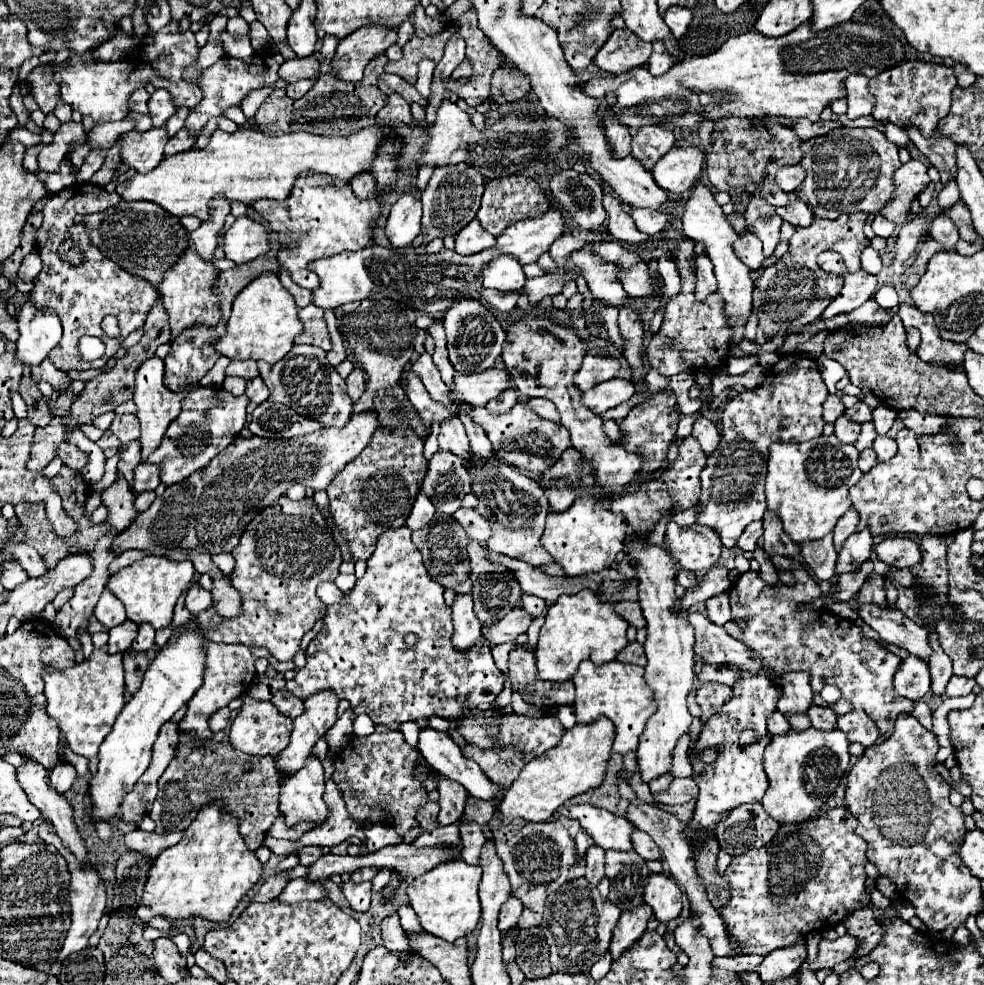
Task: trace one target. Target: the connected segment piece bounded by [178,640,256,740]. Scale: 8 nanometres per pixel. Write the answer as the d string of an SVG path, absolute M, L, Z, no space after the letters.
M206 640L206 666L204 666L204 680L202 686L196 690L196 694L188 702L186 716L180 720L180 732L194 732L198 740L210 740L212 730L208 726L208 720L214 712L228 706L230 700L242 696L242 692L248 692L252 680L256 676L254 670L254 656L250 650L242 644L216 644Z

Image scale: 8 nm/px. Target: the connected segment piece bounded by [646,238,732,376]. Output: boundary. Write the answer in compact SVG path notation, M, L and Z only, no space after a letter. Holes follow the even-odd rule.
M684 238L678 242L676 250L670 256L676 262L676 270L680 274L680 292L676 298L668 300L664 306L664 320L660 332L650 340L646 348L646 358L652 368L656 368L662 376L674 376L680 372L712 372L728 364L730 344L732 344L732 326L728 324L728 316L724 312L724 302L718 292L710 294L710 298L698 302L694 298L694 286L696 286L696 252L694 242ZM666 340L672 340L672 344L666 344Z

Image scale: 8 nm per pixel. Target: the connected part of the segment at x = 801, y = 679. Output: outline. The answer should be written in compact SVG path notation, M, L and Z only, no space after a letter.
M786 672L782 676L770 674L770 680L782 690L778 700L778 710L786 716L790 714L804 714L806 708L812 704L812 690L810 690L810 674L806 672Z

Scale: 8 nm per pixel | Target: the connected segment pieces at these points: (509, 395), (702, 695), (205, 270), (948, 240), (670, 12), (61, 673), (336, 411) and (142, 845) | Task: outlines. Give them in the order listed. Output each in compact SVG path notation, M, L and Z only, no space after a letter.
M506 388L498 398L490 400L490 402L486 404L486 408L488 408L490 412L494 412L494 414L502 414L502 412L510 410L516 402L518 402L518 394L516 394L516 390L514 390L514 388Z
M706 684L704 688L700 688L696 692L696 702L702 708L702 724L708 722L714 714L720 712L722 704L726 704L732 698L732 688L724 686L724 684Z
M186 250L178 262L174 264L174 268L170 268L160 282L160 294L166 306L166 312L170 316L170 330L172 330L172 338L178 336L182 330L194 326L194 324L206 324L206 326L214 326L220 320L220 300L214 294L214 284L218 280L220 268L214 266L212 260L204 260L200 258L194 250Z
M936 216L930 224L930 236L934 240L938 240L940 244L946 246L946 250L954 250L954 244L958 242L958 228L954 226L954 222L950 222L950 218L946 216Z
M668 8L666 10L666 26L670 28L670 32L676 36L676 38L682 38L690 20L692 20L692 10L690 8Z
M106 648L94 650L82 664L74 664L66 670L42 670L46 684L44 694L48 698L48 714L58 722L72 752L90 760L90 774L96 772L96 754L104 738L110 734L124 700L124 668L122 654L108 654Z
M294 344L292 350L274 366L266 362L258 362L260 376L270 390L270 400L288 400L288 406L302 416L314 416L314 420L322 420L324 428L334 426L342 428L348 424L352 416L352 400L346 394L346 384L340 374L328 364L326 352L314 346L300 346Z
M134 830L124 836L124 842L130 852L140 852L148 856L156 856L160 850L176 846L184 838L182 832L172 832L166 836L158 836L156 832L144 832L144 830Z

